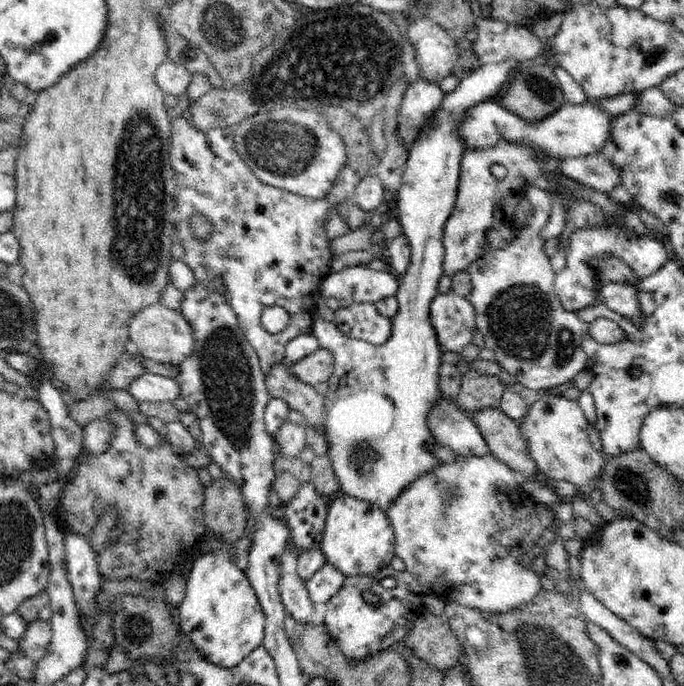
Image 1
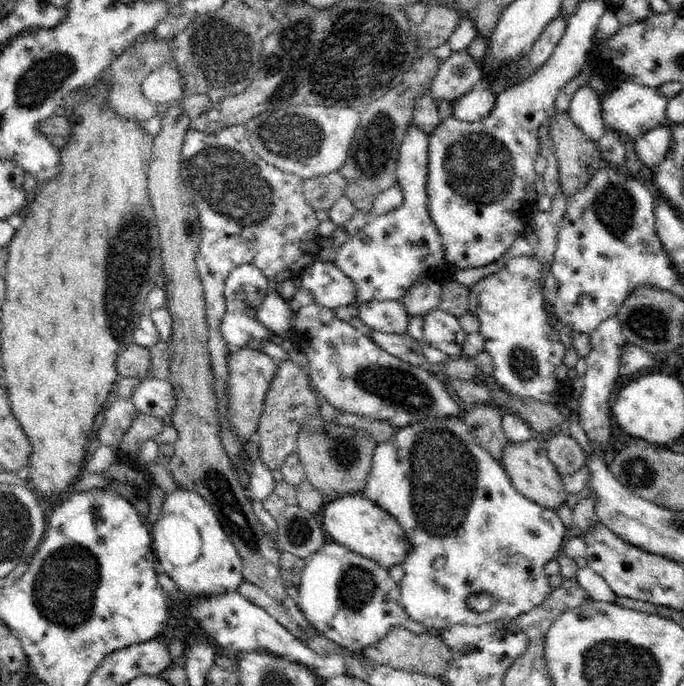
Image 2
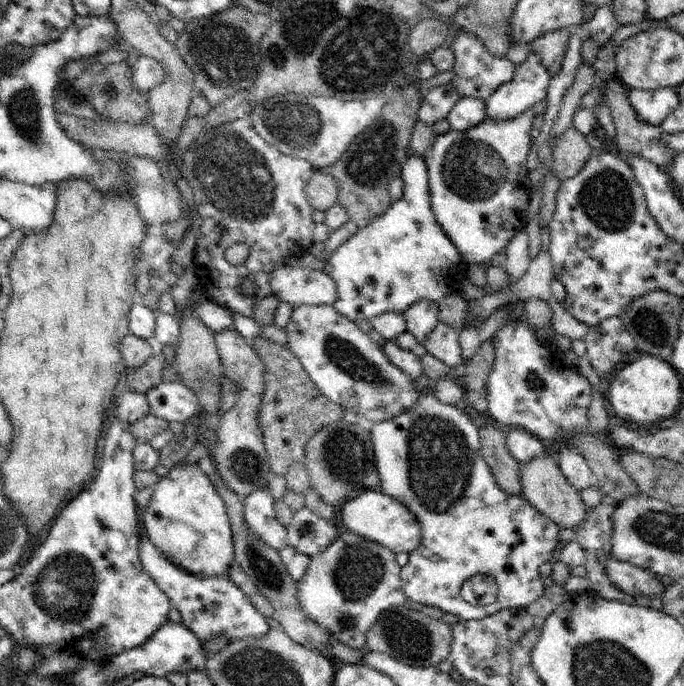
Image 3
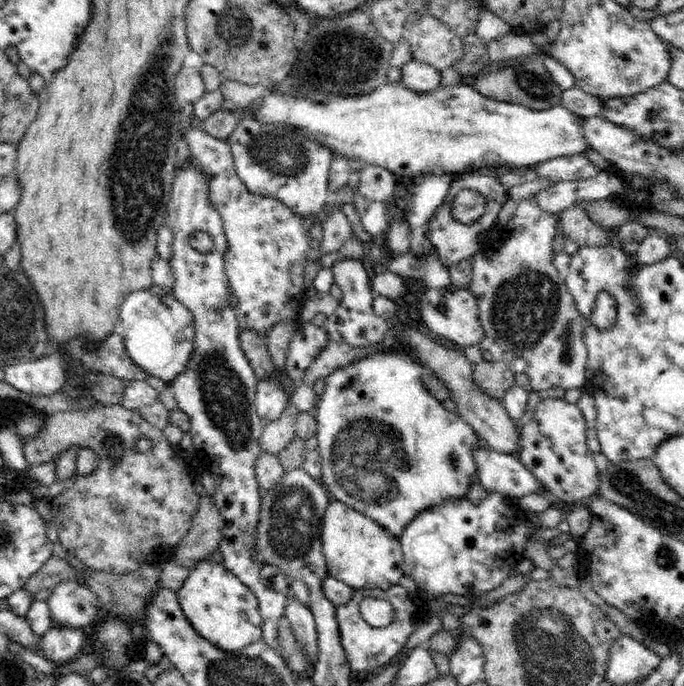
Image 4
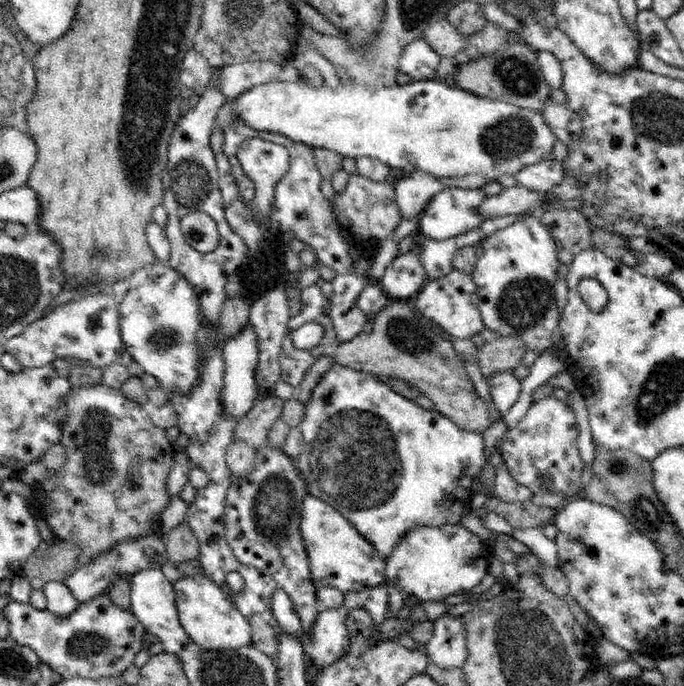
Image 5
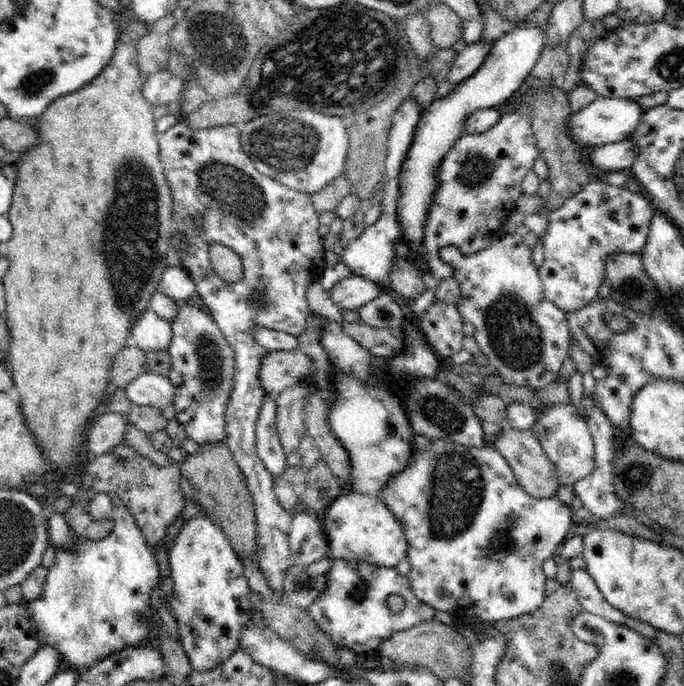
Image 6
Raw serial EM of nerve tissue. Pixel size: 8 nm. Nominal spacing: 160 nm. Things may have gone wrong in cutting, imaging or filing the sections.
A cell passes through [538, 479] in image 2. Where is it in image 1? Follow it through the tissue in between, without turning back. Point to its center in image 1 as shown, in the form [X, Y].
[503, 435]

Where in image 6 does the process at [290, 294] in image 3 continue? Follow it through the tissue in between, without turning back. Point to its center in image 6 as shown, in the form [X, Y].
[350, 294]

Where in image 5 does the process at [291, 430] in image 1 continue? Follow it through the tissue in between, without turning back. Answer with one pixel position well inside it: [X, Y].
[255, 427]

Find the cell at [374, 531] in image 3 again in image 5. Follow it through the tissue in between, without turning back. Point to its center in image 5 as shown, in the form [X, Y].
[339, 557]

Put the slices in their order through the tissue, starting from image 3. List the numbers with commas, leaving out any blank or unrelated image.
3, 2, 6, 1, 4, 5

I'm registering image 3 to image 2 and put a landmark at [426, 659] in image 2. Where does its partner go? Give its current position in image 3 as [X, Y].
[429, 648]

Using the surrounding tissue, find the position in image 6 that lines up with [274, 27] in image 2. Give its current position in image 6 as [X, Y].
[270, 23]

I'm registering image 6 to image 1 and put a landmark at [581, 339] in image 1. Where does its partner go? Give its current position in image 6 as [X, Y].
[576, 328]

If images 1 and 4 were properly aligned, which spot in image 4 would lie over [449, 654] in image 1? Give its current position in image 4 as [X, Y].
[460, 665]

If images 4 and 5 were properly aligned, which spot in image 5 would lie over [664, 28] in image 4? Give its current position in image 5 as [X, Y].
[661, 27]

